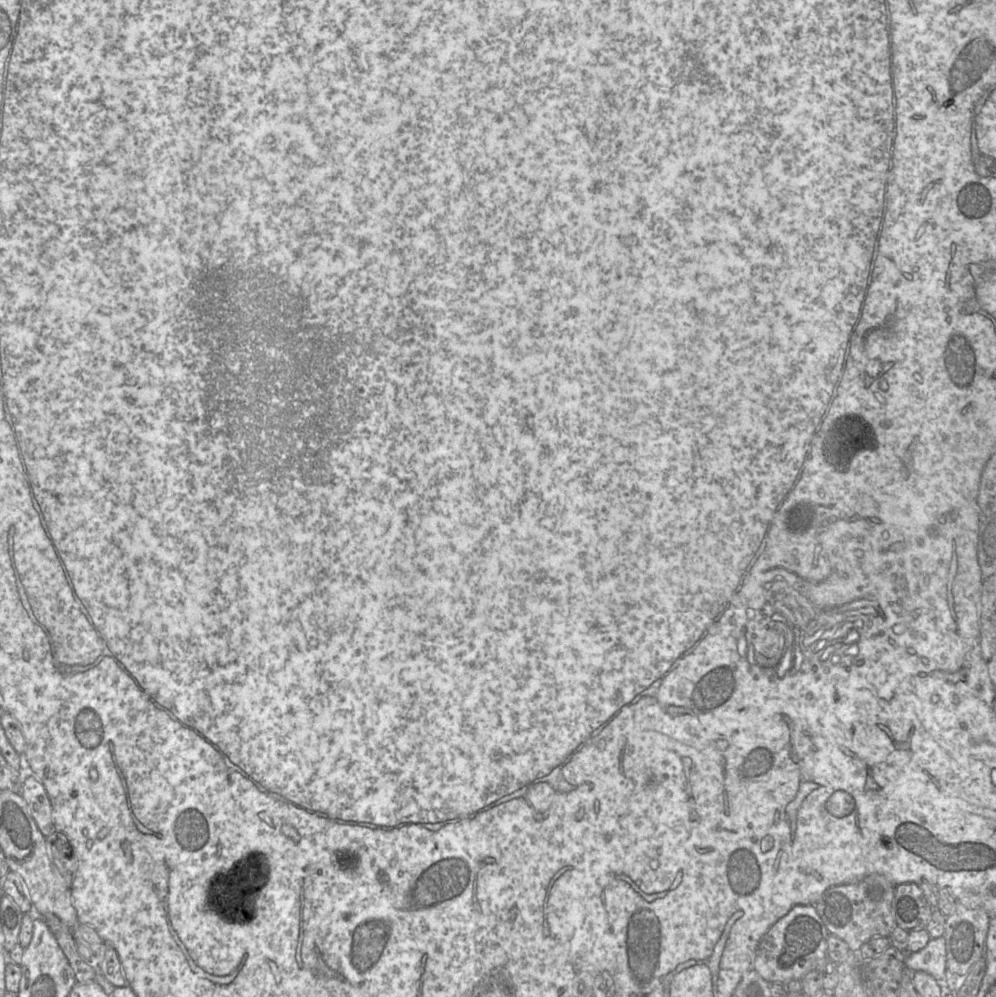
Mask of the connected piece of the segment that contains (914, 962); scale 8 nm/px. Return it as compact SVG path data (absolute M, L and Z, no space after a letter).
M944 936L931 938L928 944L918 952L906 953L906 969L916 972L924 971L937 981L946 977L947 951Z

